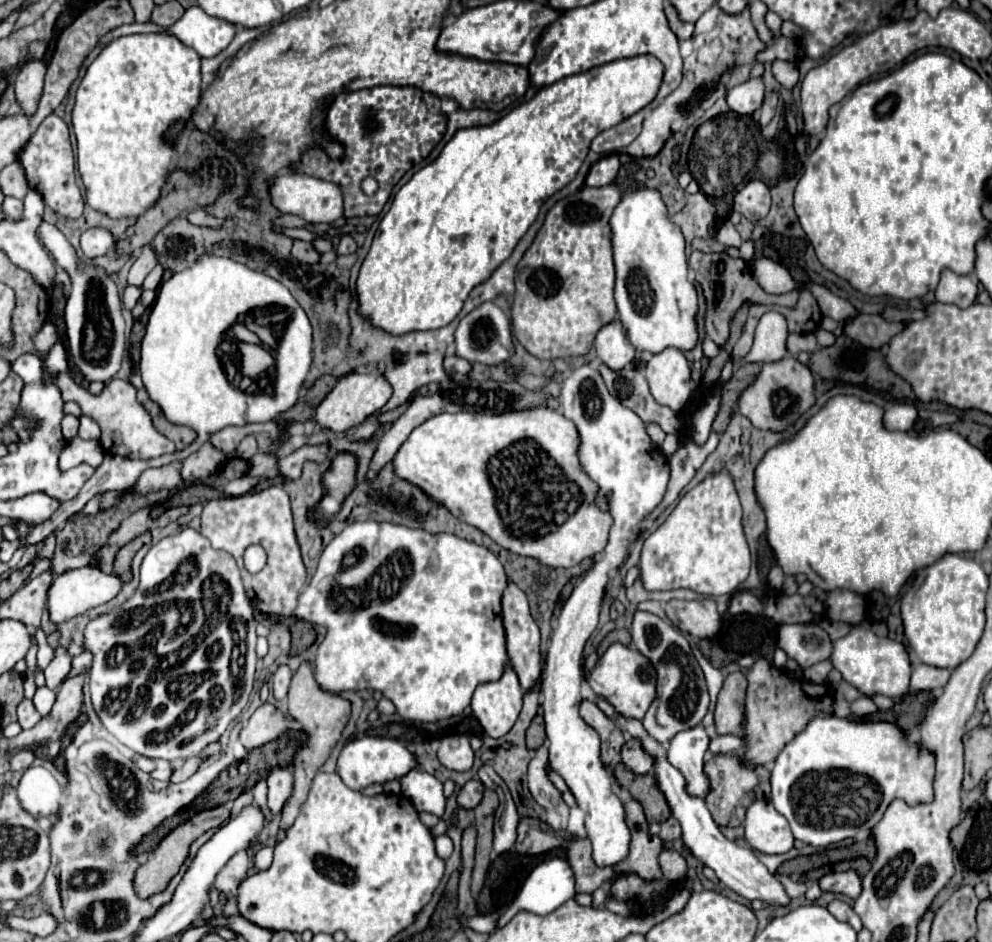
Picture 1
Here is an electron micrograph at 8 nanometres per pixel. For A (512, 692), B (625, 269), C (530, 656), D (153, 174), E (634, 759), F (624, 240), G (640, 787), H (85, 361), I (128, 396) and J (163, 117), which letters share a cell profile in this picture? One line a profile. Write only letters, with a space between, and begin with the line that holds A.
A
B F
C
D J
E
G
H
I

